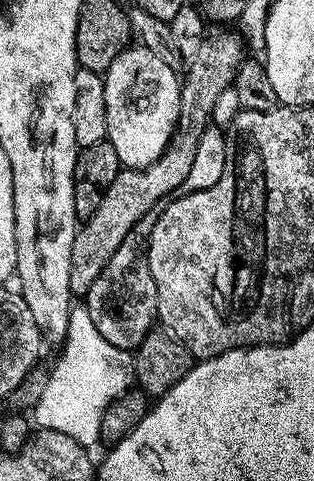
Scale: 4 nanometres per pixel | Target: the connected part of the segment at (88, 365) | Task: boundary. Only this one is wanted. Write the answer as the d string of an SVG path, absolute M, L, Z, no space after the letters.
M89 316L86 318L86 354L70 354L66 362L55 361L52 368L43 395L33 407L33 421L43 430L64 432L64 436L72 436L81 446L93 447L93 442L100 438L104 408L131 389L135 381L131 355L108 344L108 340L96 332L96 325Z

